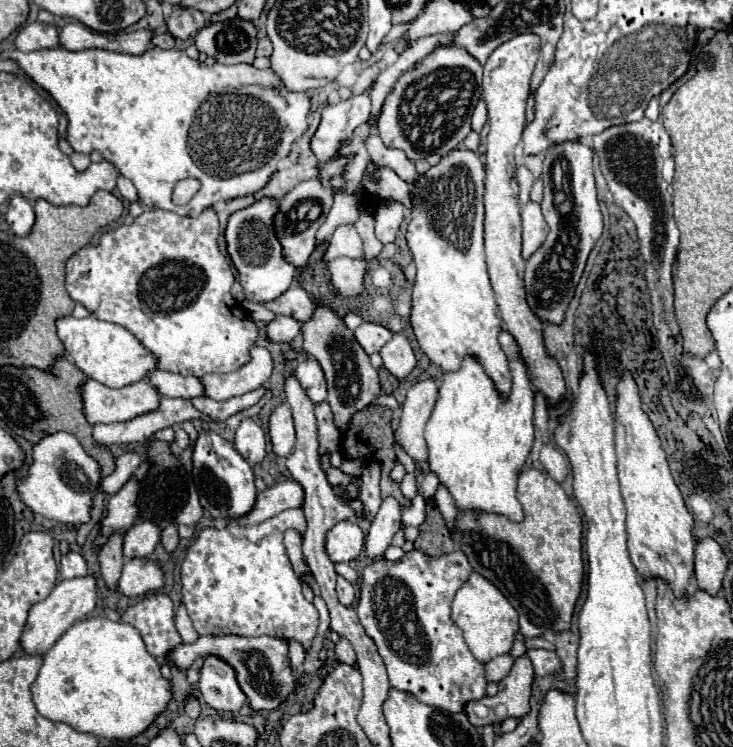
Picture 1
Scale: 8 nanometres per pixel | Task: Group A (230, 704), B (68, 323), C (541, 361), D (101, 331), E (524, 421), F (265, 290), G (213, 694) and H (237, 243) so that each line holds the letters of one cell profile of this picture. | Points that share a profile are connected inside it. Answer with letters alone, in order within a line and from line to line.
A G
B D
C
E
F H

